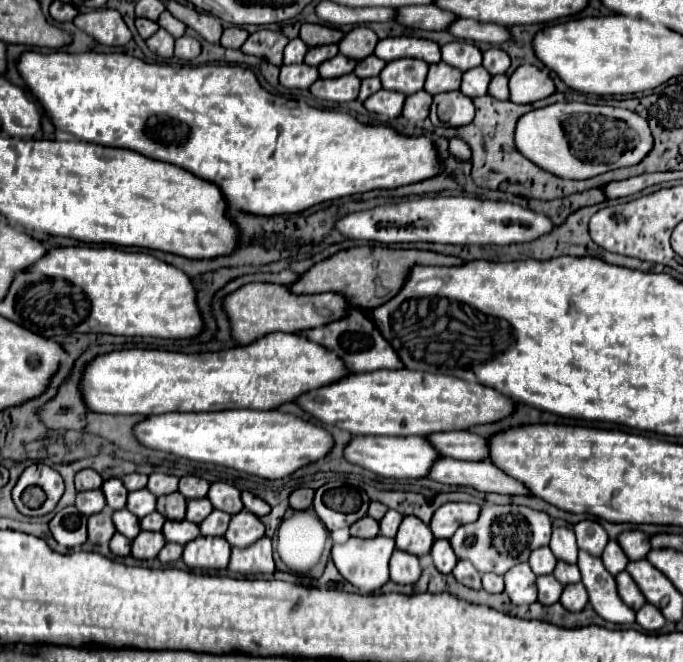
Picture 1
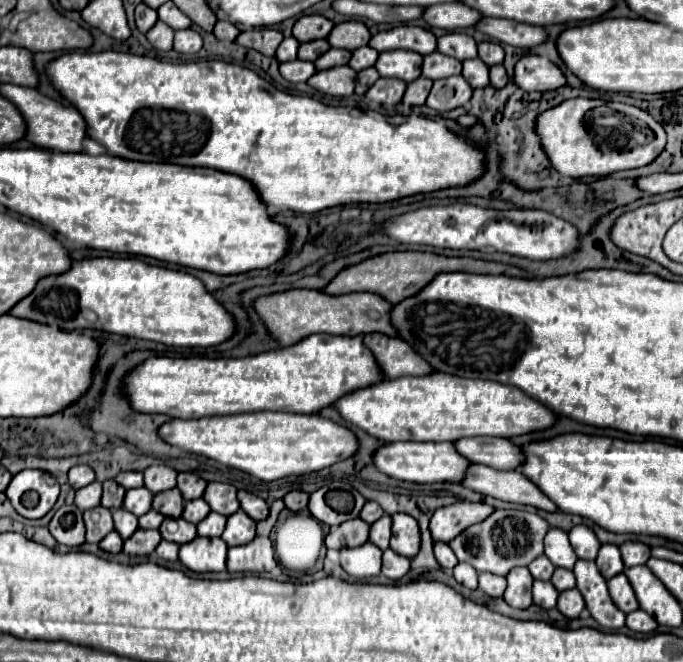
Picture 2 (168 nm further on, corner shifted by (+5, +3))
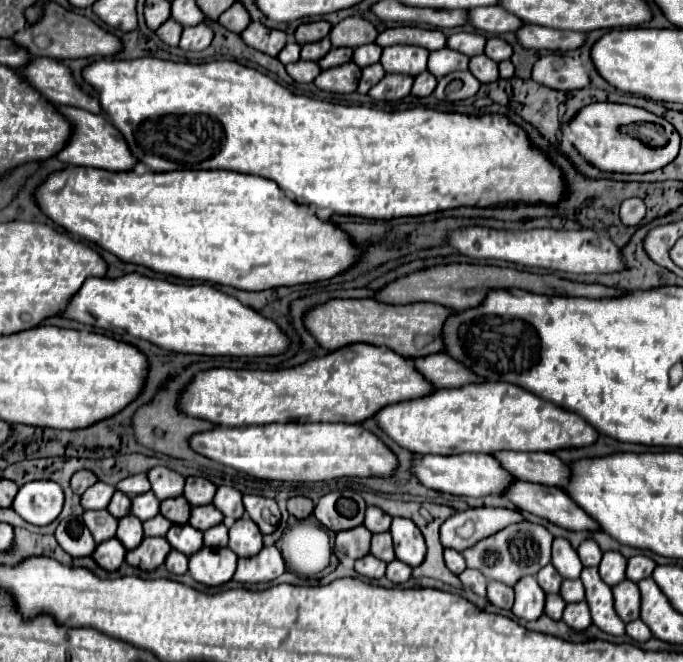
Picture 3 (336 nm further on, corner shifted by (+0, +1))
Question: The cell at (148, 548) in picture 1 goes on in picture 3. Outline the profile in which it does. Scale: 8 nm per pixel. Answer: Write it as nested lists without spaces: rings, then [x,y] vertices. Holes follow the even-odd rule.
[[[144,537],[142,543],[126,553],[126,561],[144,571],[152,571],[164,563],[170,543],[164,537]]]

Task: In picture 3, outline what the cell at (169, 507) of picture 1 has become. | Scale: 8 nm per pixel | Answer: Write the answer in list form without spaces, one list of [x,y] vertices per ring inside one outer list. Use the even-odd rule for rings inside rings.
[[[172,497],[160,503],[160,513],[172,523],[188,523],[192,505],[184,497]]]

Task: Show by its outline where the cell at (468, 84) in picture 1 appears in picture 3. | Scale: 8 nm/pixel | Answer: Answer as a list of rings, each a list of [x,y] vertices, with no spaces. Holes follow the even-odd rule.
[[[486,55],[472,57],[468,69],[470,69],[470,73],[474,73],[474,77],[478,77],[480,83],[492,83],[498,79],[498,63],[494,63]]]

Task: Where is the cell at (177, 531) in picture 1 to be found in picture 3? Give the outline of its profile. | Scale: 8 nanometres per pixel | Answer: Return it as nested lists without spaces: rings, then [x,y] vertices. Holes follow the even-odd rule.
[[[184,523],[184,525],[172,525],[170,531],[166,533],[168,543],[172,545],[172,549],[184,553],[184,555],[194,555],[196,551],[202,549],[202,531],[194,529],[192,525]]]

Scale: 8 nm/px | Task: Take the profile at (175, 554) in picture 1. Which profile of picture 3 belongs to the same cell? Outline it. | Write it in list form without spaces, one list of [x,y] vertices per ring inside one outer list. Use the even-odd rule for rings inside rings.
[[[172,549],[172,551],[168,553],[164,565],[166,565],[166,569],[168,569],[170,573],[178,573],[178,575],[180,575],[180,573],[186,573],[186,571],[188,571],[188,557]]]

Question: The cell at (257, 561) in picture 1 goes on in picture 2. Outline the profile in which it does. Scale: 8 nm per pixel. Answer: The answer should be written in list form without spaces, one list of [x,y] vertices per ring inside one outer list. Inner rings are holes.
[[[255,537],[251,543],[231,547],[227,555],[229,573],[265,573],[277,567],[269,537]]]

